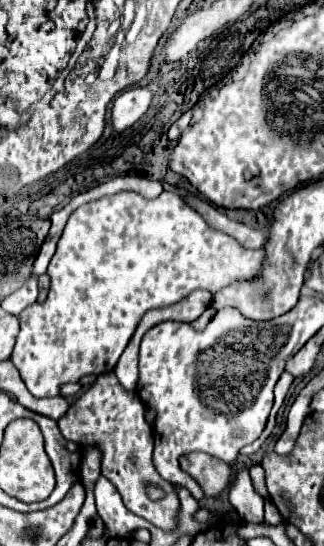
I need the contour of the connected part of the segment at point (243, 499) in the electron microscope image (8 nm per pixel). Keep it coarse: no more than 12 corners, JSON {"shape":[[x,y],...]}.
{"shape":[[248,471],[230,485],[230,503],[246,523],[264,521],[264,499]]}

